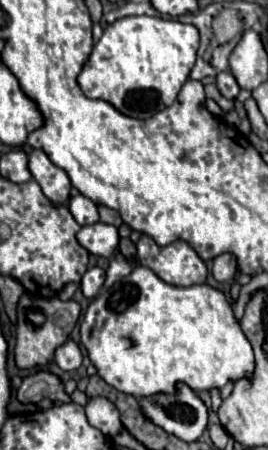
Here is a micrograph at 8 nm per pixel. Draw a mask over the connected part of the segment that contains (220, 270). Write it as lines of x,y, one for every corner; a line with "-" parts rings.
222,253
212,263
212,275
216,281
232,281
238,271
238,263
234,253

